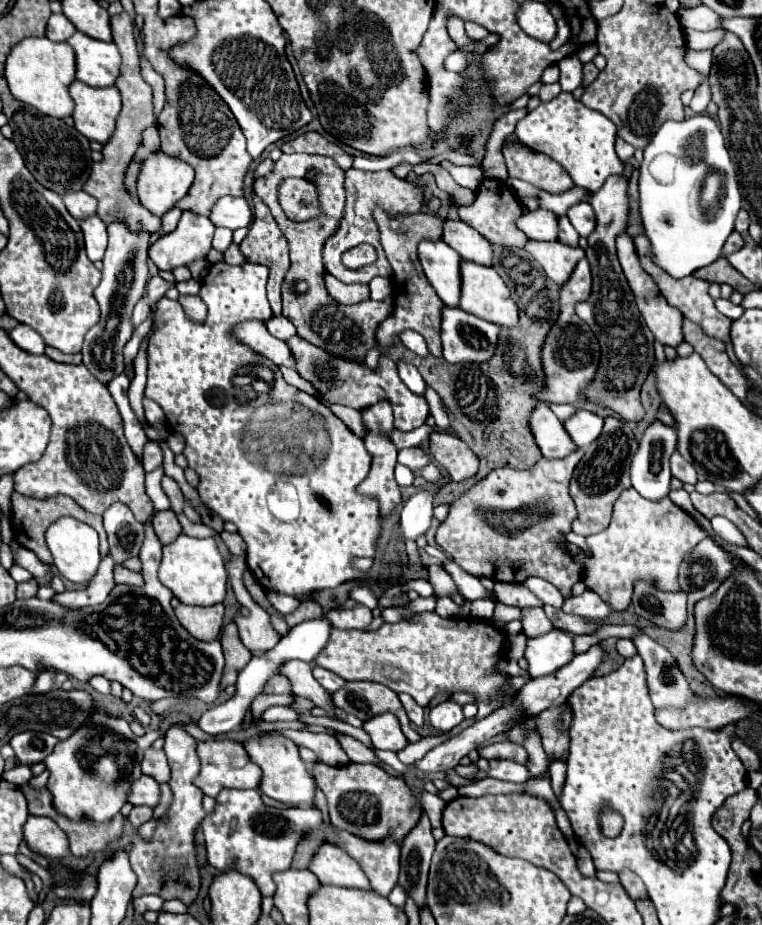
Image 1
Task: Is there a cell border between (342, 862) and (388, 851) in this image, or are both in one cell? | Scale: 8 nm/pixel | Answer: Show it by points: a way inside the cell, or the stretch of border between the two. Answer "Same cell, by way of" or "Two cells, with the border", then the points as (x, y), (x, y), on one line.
Two cells, with the border (325, 840), (337, 845), (339, 848), (344, 848), (360, 864), (362, 871), (366, 874), (367, 880), (372, 886), (372, 890)

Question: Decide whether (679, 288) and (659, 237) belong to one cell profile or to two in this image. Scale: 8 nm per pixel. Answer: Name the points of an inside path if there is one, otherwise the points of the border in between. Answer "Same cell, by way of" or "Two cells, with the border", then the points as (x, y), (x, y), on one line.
Two cells, with the border (644, 234), (650, 240), (652, 261), (658, 267), (661, 267), (674, 279), (683, 279), (693, 275)

